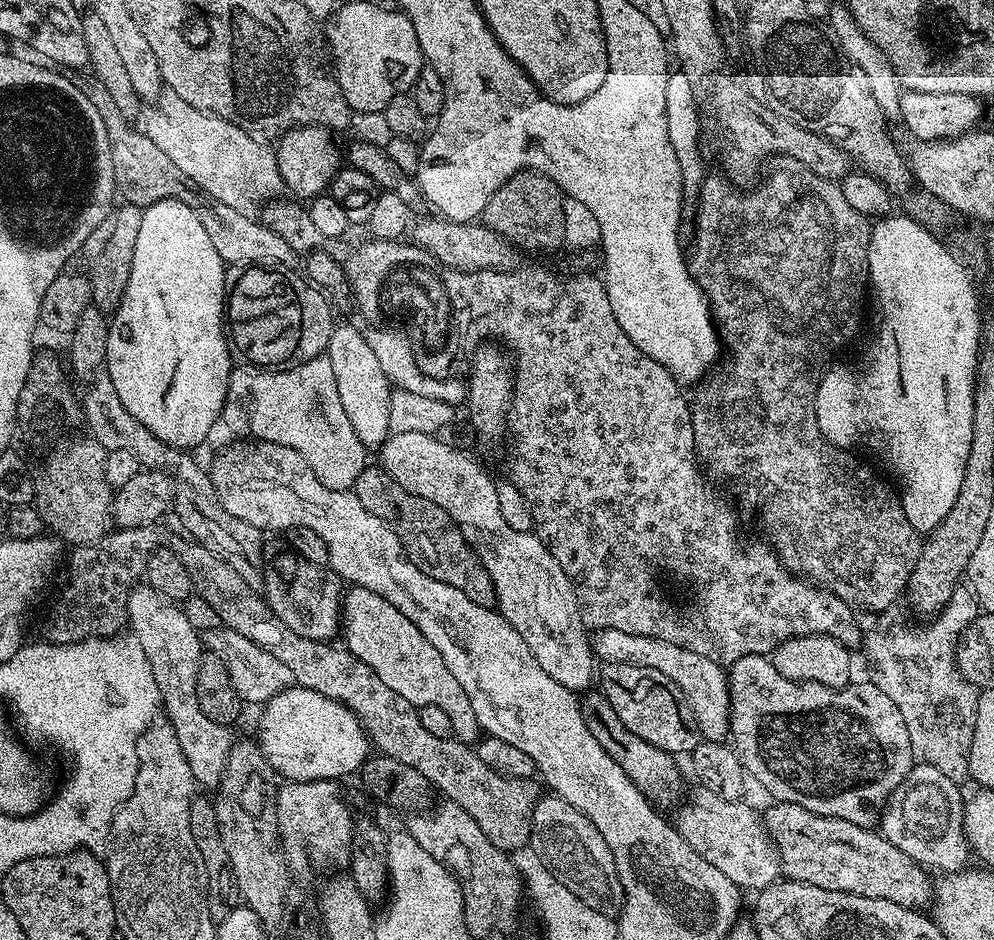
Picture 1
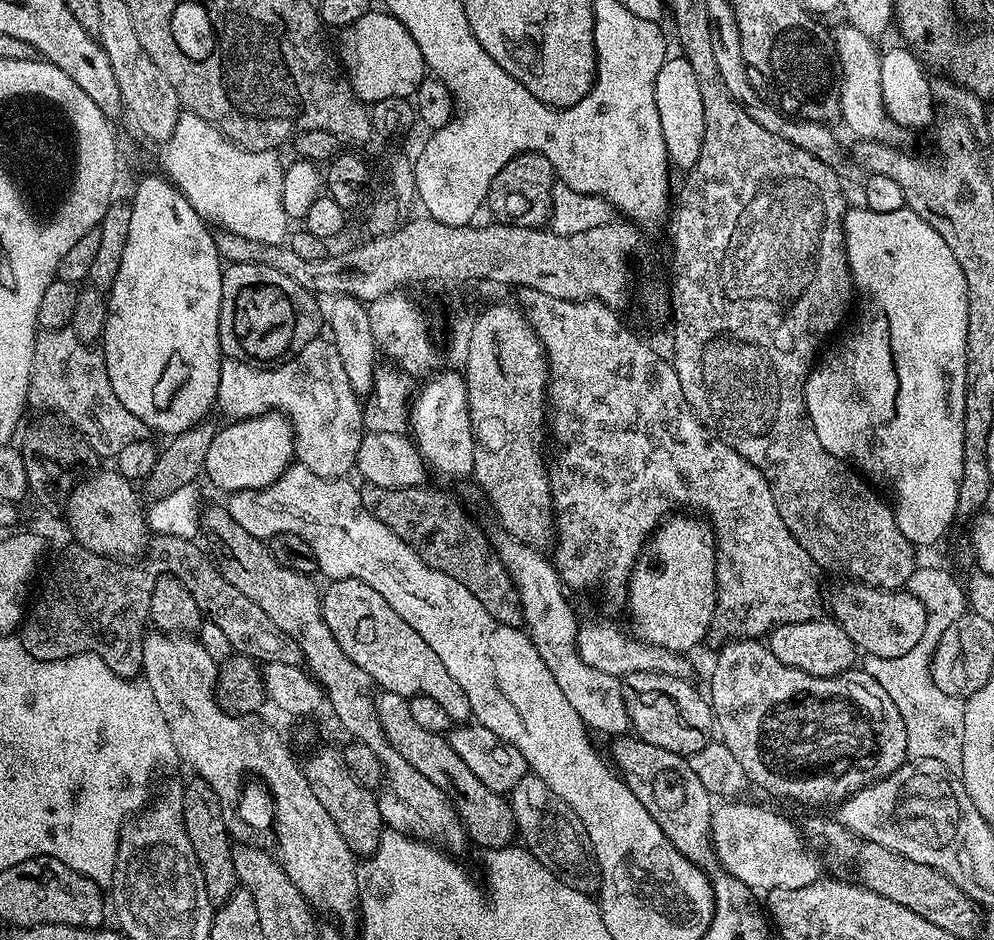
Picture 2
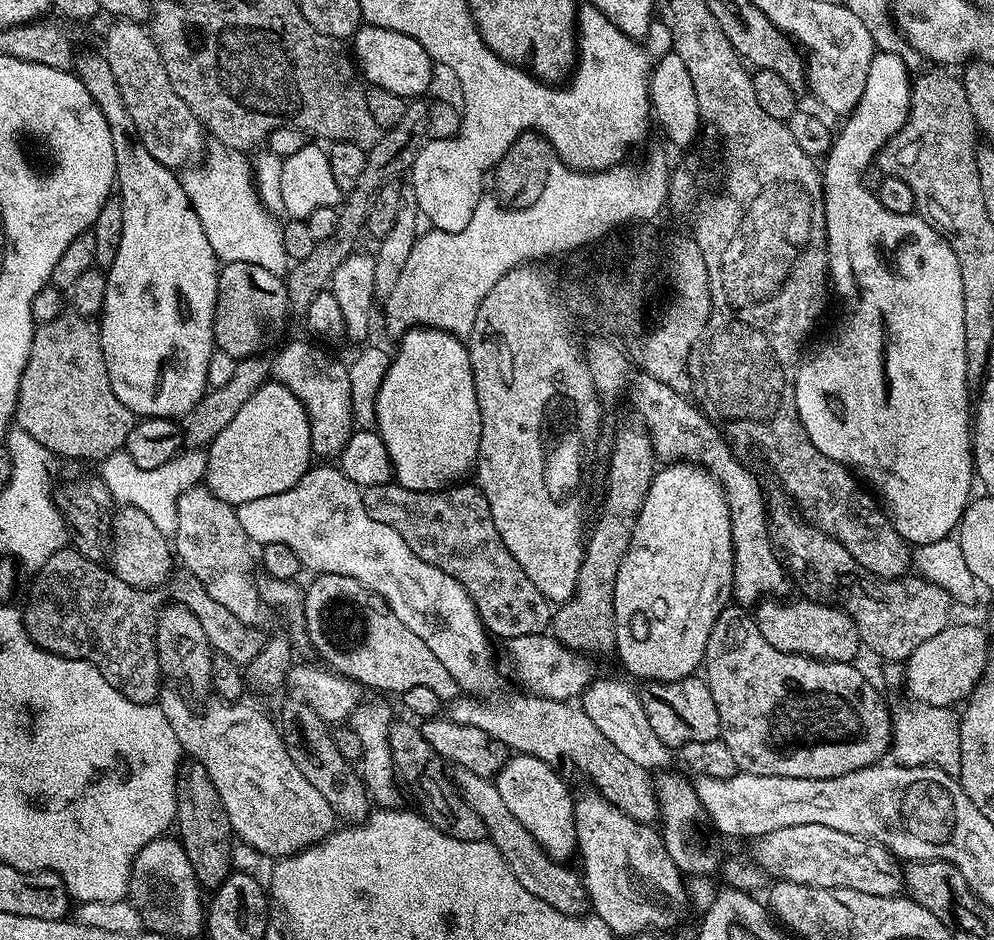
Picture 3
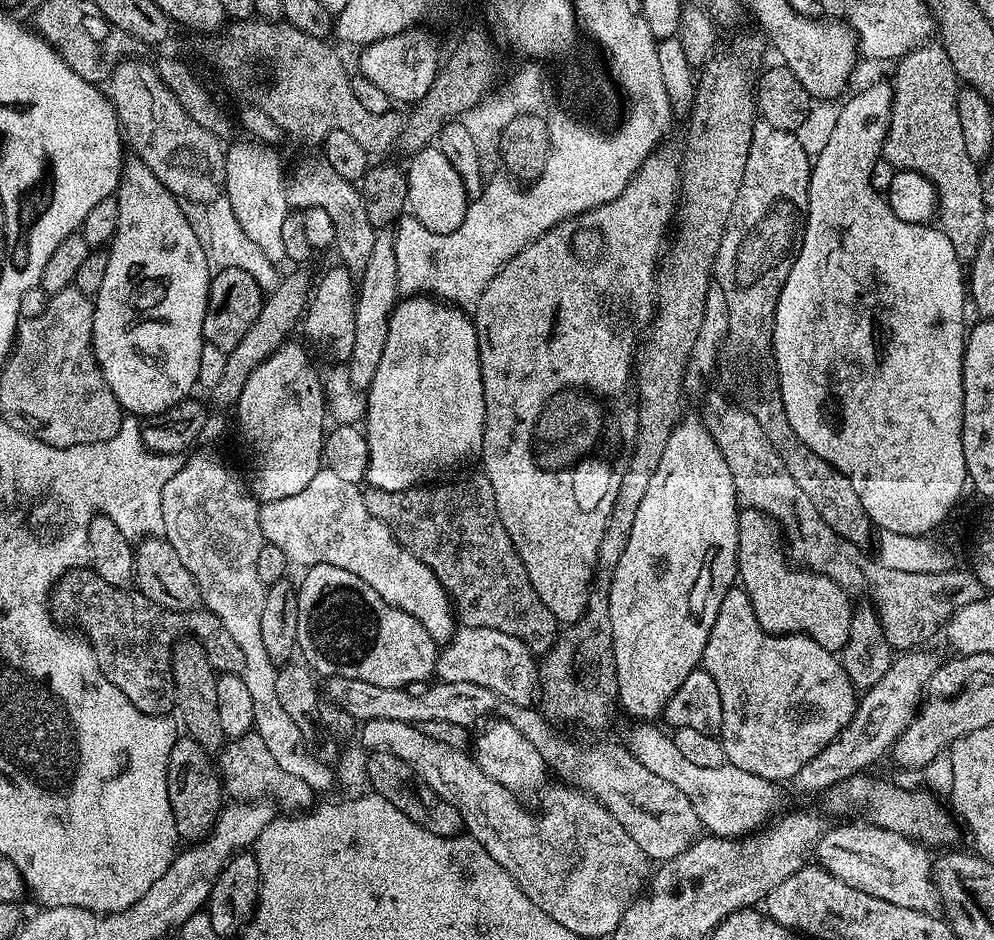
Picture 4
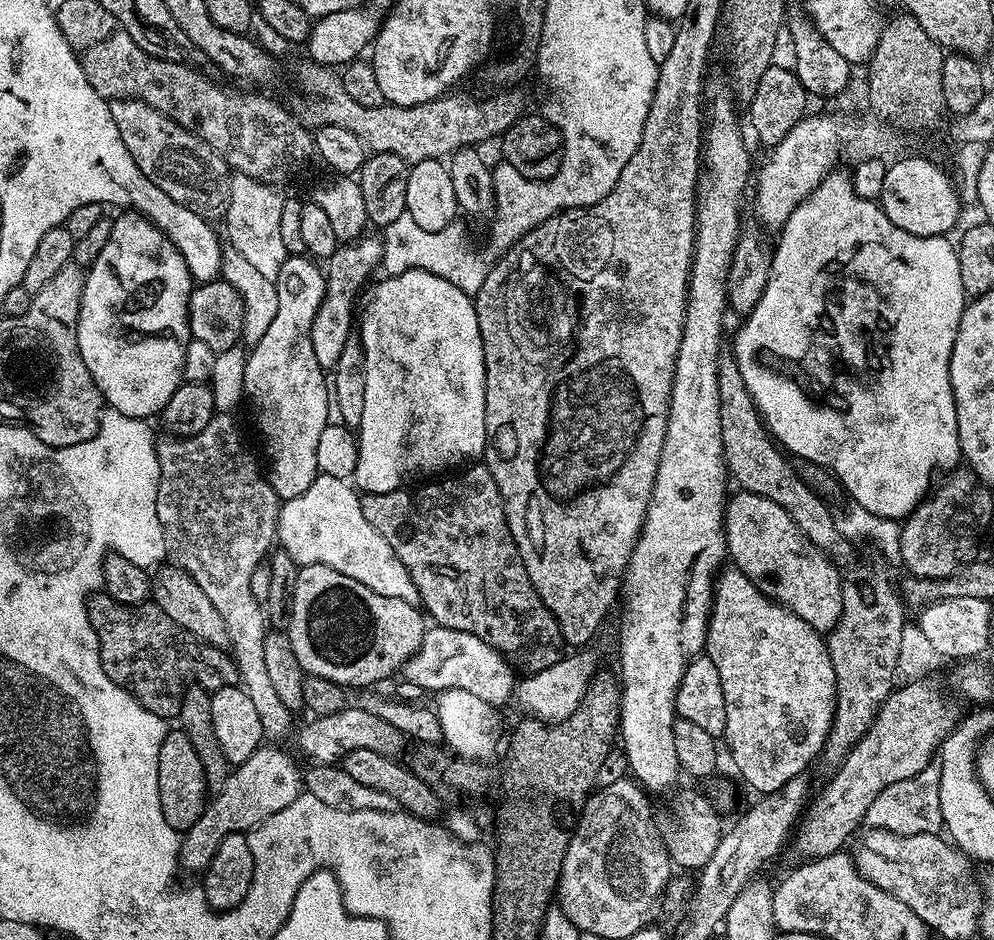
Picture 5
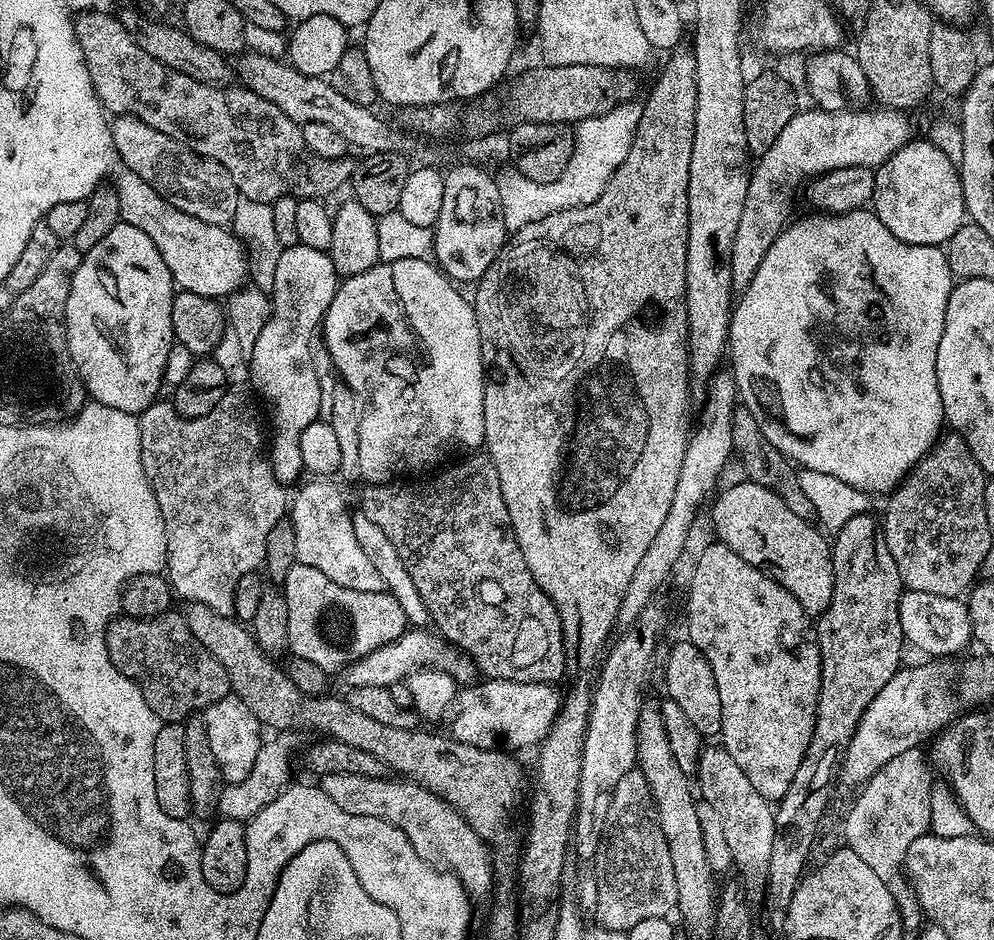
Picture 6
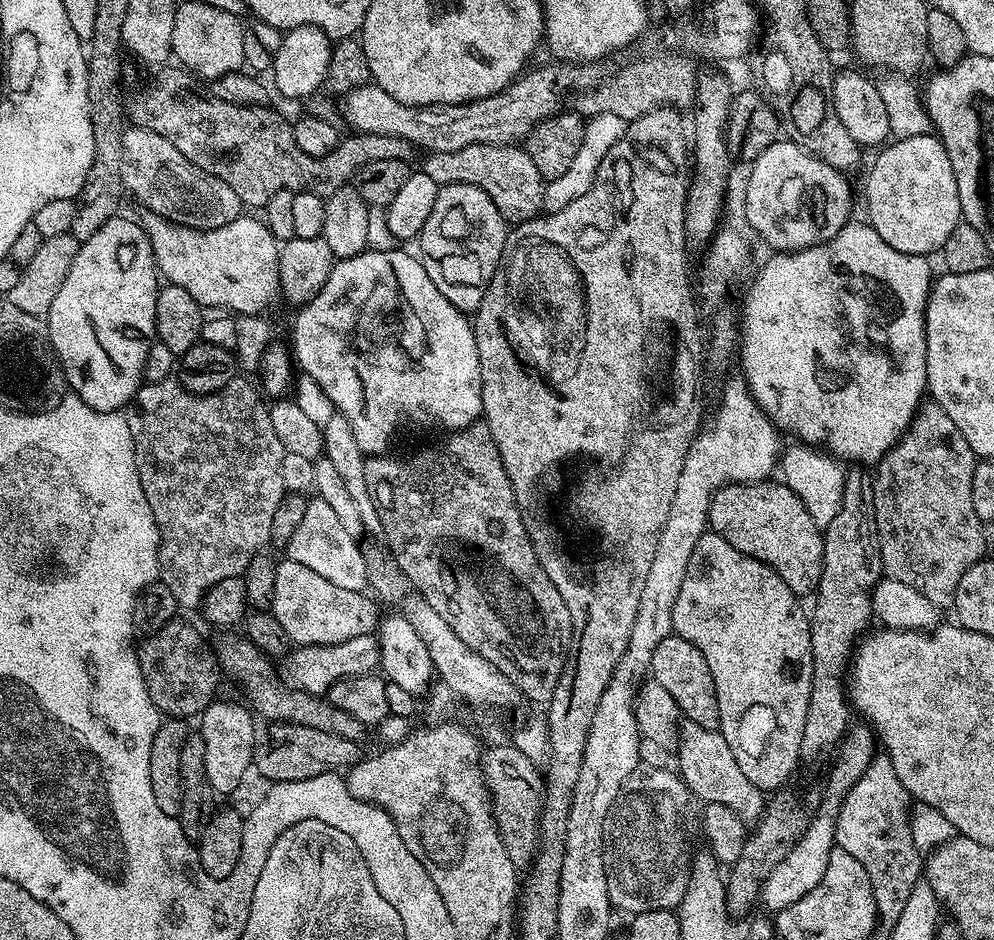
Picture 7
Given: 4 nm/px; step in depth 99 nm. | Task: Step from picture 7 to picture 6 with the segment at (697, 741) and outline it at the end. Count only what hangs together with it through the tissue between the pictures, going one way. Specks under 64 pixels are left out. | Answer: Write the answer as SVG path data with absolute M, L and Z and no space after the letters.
M722 746L705 747L701 751L694 780L698 785L699 799L714 806L714 811L722 817L722 827L726 833L726 843L732 851L735 871L740 871L748 879L749 889L763 889L768 882L770 850L774 846L776 814L773 805L765 796L758 794L758 790L754 790L750 778L742 774L742 766L738 766L738 762L734 762L734 758L730 758L730 754Z

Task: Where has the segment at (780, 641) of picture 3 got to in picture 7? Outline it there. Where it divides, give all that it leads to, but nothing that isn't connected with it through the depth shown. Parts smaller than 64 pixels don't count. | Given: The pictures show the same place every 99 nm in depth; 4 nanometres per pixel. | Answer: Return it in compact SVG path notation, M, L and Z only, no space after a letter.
M783 482L728 484L719 488L710 502L708 522L734 550L773 568L797 596L815 593L824 565L822 529L806 514L802 498Z

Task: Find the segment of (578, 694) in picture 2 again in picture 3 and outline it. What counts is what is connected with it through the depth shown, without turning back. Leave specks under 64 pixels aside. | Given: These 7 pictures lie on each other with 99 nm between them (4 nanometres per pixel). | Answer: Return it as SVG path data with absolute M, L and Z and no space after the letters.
M593 679L579 697L579 707L583 708L586 718L590 718L590 722L594 722L598 730L602 730L602 735L610 738L610 742L614 742L614 746L618 746L618 750L622 750L622 754L630 758L630 762L642 766L645 770L667 769L671 765L668 763L671 762L672 756L674 760L673 749L664 744L658 734L654 734L654 729L646 718L646 710L642 710L637 689L632 689L627 684L629 681L624 680Z

